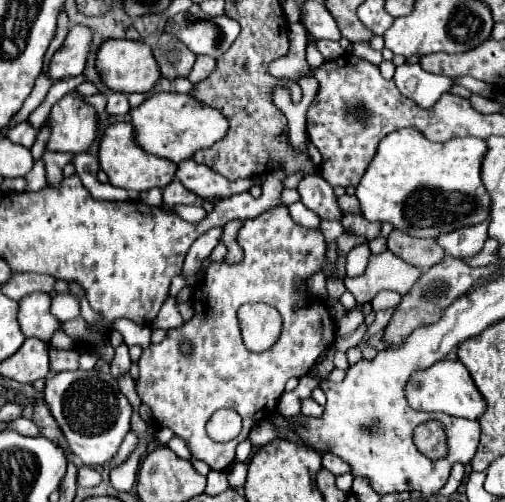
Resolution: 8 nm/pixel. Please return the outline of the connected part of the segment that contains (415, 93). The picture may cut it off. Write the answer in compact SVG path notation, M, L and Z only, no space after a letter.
M405 63L405 65L397 67L393 79L395 79L399 91L405 97L413 99L423 109L433 107L435 101L455 85L451 77L433 75L429 71L423 71L419 63L415 63L415 65Z

